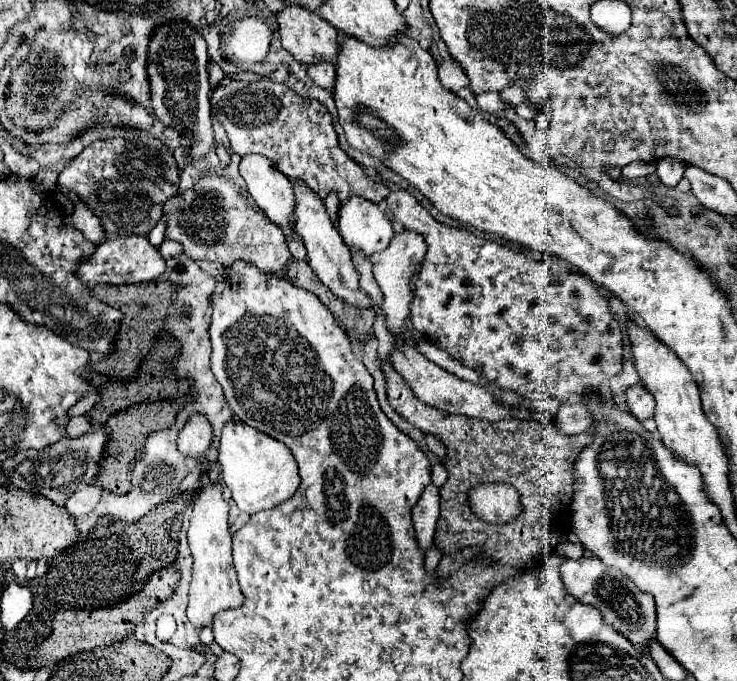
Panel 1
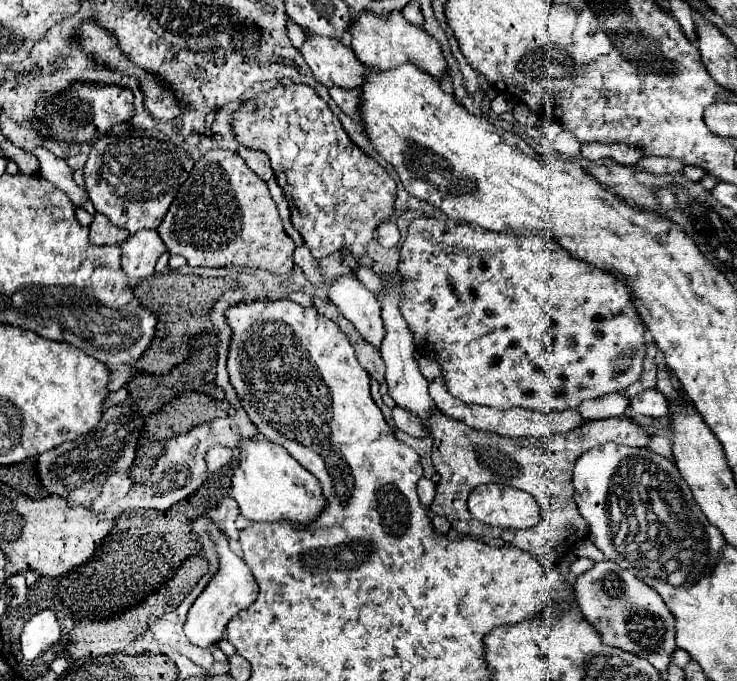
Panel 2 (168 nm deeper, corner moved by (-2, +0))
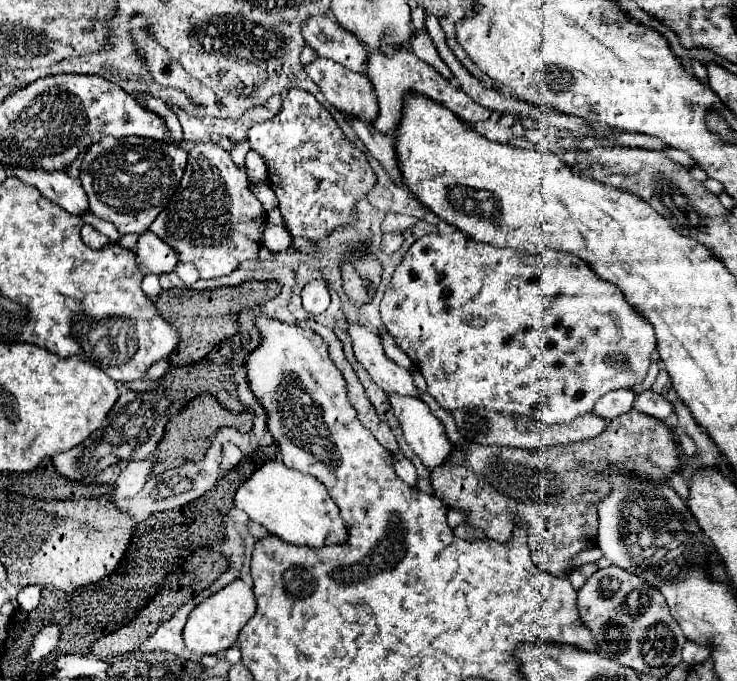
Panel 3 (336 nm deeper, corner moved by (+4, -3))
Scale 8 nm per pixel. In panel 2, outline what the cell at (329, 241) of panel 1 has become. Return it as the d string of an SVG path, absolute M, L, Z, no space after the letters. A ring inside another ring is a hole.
M354 275L338 277L328 287L328 295L338 311L354 323L364 341L380 349L384 339L384 321L380 317L380 303L376 297Z

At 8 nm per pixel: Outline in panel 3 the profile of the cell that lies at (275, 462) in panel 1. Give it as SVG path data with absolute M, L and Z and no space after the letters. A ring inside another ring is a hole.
M266 460L256 472L240 484L234 494L234 506L244 510L252 522L262 524L270 534L300 546L322 548L346 540L346 528L338 506L328 496L322 482L284 466L282 460Z

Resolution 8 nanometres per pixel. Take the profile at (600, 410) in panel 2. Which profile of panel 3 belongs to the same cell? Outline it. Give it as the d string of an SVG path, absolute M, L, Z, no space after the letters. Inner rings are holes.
M624 388L624 390L614 390L614 392L608 392L604 394L596 404L594 404L594 410L592 414L600 416L600 418L606 418L606 420L612 420L624 412L630 412L632 410L632 402L634 402L634 392Z

